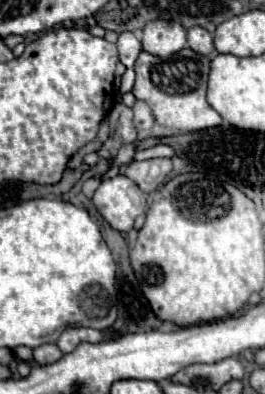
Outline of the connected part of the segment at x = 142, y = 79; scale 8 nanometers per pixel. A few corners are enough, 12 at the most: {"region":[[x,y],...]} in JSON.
{"region":[[141,52],[133,94],[175,132],[221,124],[207,104],[211,60]]}

